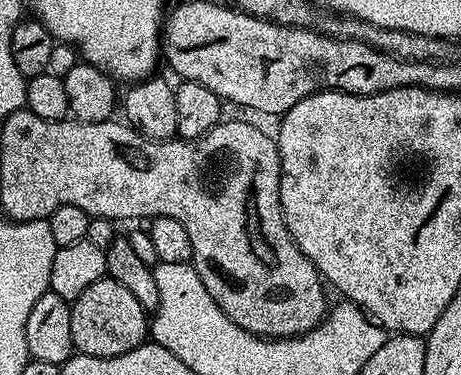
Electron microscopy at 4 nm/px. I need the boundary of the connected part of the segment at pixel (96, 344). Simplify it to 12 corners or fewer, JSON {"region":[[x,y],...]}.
{"region":[[118,280],[71,304],[82,356],[127,354],[151,332],[147,310]]}

